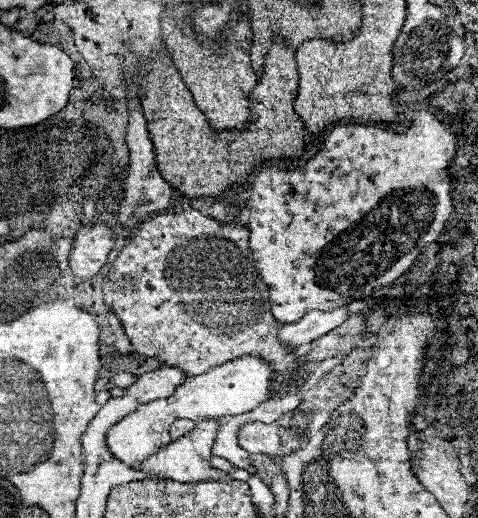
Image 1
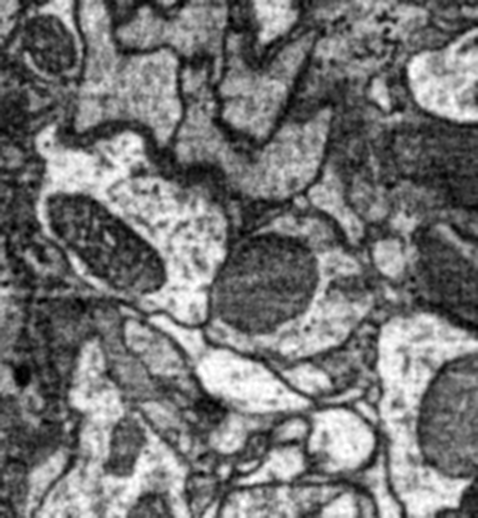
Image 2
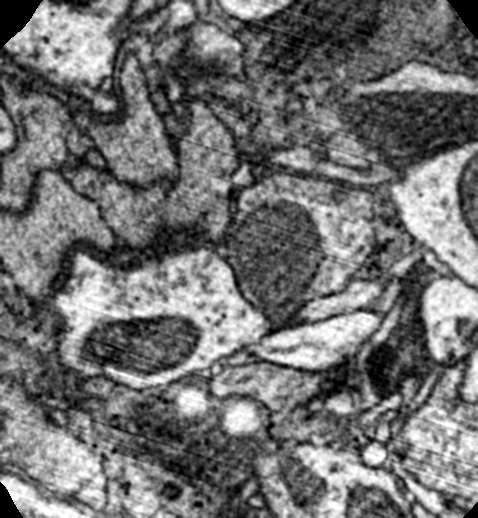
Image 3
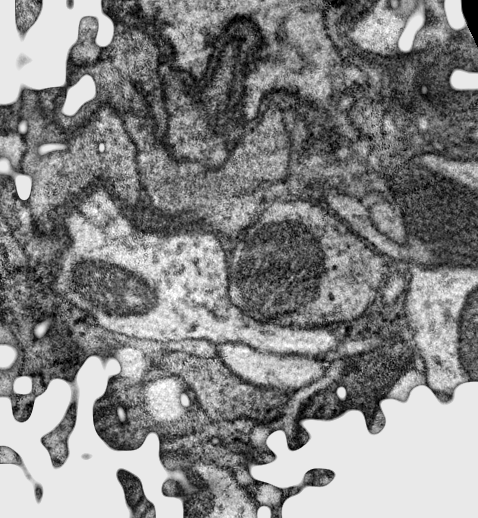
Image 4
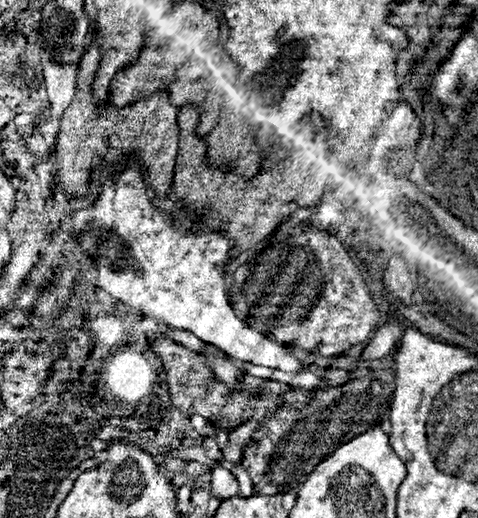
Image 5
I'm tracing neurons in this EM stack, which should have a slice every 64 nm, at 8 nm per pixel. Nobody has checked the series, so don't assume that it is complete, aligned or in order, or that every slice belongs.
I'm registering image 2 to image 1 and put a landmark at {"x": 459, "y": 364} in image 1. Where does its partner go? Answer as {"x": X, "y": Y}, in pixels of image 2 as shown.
{"x": 18, "y": 364}

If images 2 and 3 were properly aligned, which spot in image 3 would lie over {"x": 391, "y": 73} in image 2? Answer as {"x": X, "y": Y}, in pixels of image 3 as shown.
{"x": 211, "y": 20}

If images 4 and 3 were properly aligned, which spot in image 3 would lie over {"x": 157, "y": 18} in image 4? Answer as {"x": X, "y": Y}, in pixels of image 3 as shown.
{"x": 54, "y": 84}

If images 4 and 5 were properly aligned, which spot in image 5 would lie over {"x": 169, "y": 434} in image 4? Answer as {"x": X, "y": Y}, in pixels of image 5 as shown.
{"x": 123, "y": 410}

